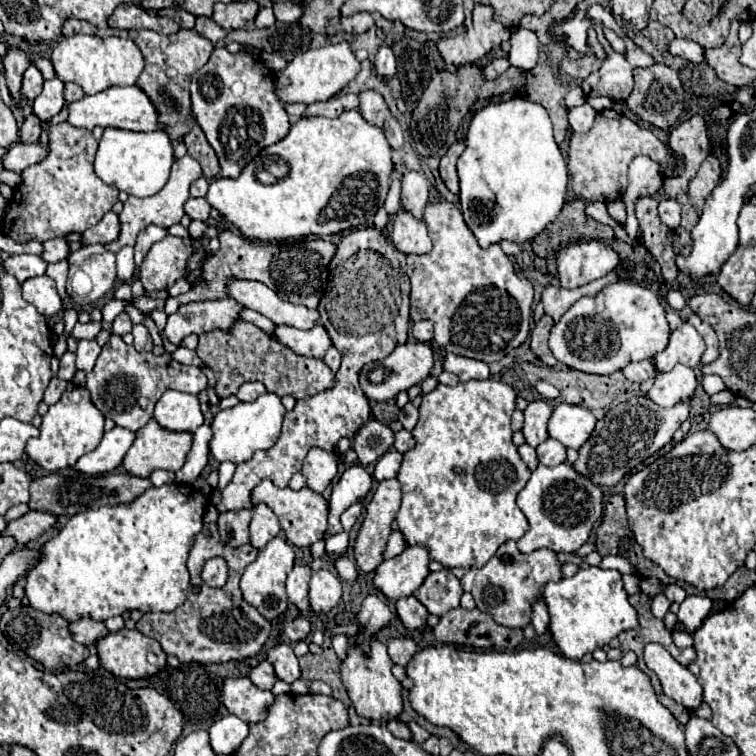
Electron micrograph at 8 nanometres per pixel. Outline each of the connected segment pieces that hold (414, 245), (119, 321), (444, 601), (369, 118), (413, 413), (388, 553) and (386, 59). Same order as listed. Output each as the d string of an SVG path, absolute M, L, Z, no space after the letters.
M400 210L392 220L390 238L394 246L404 254L426 254L428 250L432 250L426 224L414 218L408 210Z
M126 312L118 314L118 316L116 316L116 320L112 322L112 330L114 330L114 334L118 334L118 336L128 334L128 332L132 330L132 320L130 320L130 316L128 316Z
M448 568L440 572L430 572L430 576L414 592L414 596L428 608L430 614L442 616L448 610L460 606L460 580Z
M364 90L360 94L360 108L358 108L364 116L366 122L384 128L386 138L390 142L392 148L400 148L402 146L402 126L398 124L398 120L390 114L382 94L374 92L374 90Z
M408 402L398 414L398 420L402 423L403 428L412 431L416 426L419 418L419 411L413 406L411 402Z
M392 530L390 538L388 538L388 544L386 544L386 550L384 550L384 560L388 558L394 558L398 554L402 554L406 548L406 540L404 540L404 534L400 530Z
M382 46L376 54L376 60L374 60L374 66L376 66L376 72L384 78L388 76L394 76L396 74L396 56L394 56L394 50L388 48L388 46Z

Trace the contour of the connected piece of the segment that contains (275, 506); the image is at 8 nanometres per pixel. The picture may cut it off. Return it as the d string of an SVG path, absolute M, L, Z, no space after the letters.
M262 480L260 486L256 486L256 490L252 492L252 502L254 504L264 502L278 516L280 526L282 526L282 530L286 534L286 540L290 544L294 544L294 546L308 548L314 542L324 540L324 536L326 536L328 512L330 512L328 500L322 494L310 490L308 486L304 486L302 490L292 490L292 488L278 488L270 480Z

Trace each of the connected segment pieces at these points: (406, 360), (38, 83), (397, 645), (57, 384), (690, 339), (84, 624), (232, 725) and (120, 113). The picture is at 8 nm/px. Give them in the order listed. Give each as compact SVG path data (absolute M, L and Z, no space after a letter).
M410 340L404 346L398 346L390 356L386 356L384 360L378 362L370 362L362 368L360 372L360 384L364 394L370 400L378 400L378 402L386 402L396 398L396 394L424 382L430 376L430 370L434 366L434 352L430 348L430 344L418 342L418 340Z
M30 64L28 70L24 72L24 80L22 80L22 94L28 98L28 100L34 100L40 92L42 92L42 86L44 86L44 76L42 72Z
M392 638L388 642L388 656L394 664L406 666L408 658L418 650L418 644L412 638Z
M54 376L54 378L50 380L46 392L44 392L44 402L46 402L48 406L50 406L50 404L56 404L56 402L60 400L60 396L64 394L66 386L68 386L68 384L66 384L64 380L60 380L58 376Z
M684 322L682 328L674 330L670 336L670 342L666 346L666 350L662 350L660 354L656 354L656 368L660 372L668 372L672 370L676 364L686 364L690 368L696 368L700 364L700 356L704 352L704 340L698 334L698 330Z
M82 616L80 620L70 624L70 632L76 638L76 642L80 642L80 644L94 644L100 636L108 634L108 628L104 622L96 622L88 616Z
M226 714L210 728L210 744L216 754L232 754L248 736L248 724L234 714Z
M112 86L108 90L102 90L94 96L84 96L82 100L76 100L70 104L70 116L68 122L78 128L88 128L92 130L94 126L102 128L122 128L122 130L132 130L132 132L156 132L164 130L164 124L158 120L158 110L152 104L152 100L140 90L140 86Z

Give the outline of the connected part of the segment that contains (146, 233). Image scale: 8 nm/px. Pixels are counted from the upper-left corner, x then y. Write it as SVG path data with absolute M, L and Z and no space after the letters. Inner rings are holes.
M156 224L146 226L146 228L138 234L138 240L136 240L136 256L134 256L136 266L142 264L142 258L146 256L146 252L150 250L150 246L152 246L154 242L162 240L166 234L168 234L168 230L162 228L162 226L156 226Z

